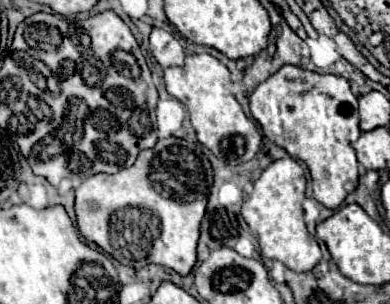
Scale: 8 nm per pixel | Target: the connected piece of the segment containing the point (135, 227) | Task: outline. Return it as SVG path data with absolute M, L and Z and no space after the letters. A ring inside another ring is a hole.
M178 137L160 139L152 149L142 151L132 167L126 167L116 175L92 175L76 189L78 229L88 241L94 241L122 265L144 269L146 265L156 263L170 267L180 275L188 275L196 263L196 243L206 211L208 171L212 171L210 163L196 143Z

